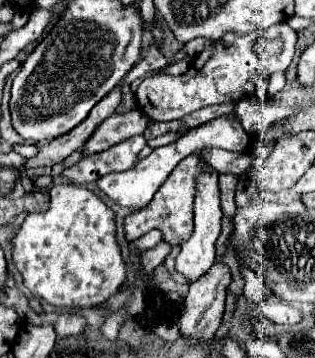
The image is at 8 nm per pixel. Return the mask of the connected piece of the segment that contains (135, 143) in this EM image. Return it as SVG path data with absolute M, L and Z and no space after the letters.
M134 135L98 155L88 155L88 157L80 159L76 165L72 165L64 171L64 177L72 183L86 185L86 183L100 179L102 175L126 171L126 169L134 167L134 163L138 163L138 153L142 147L144 147L144 137Z

